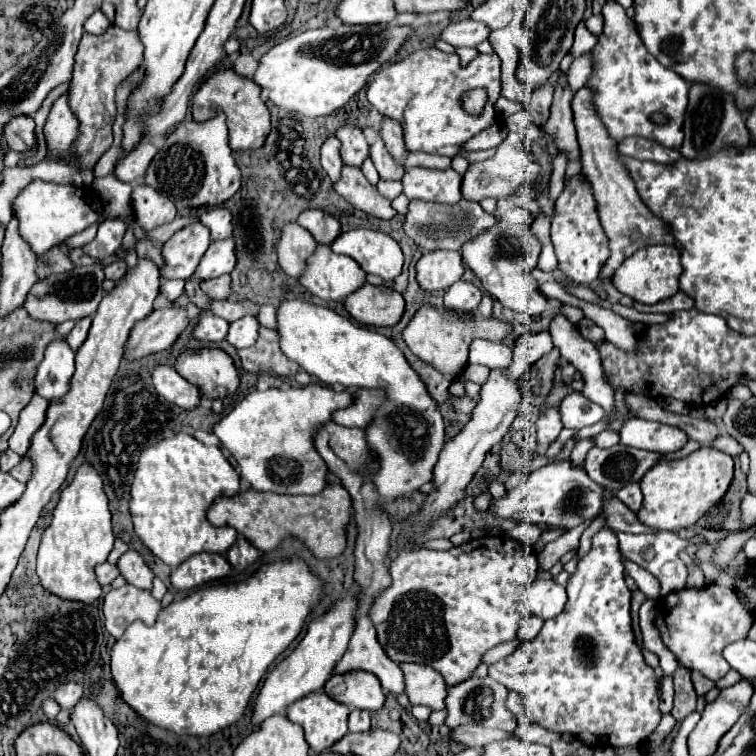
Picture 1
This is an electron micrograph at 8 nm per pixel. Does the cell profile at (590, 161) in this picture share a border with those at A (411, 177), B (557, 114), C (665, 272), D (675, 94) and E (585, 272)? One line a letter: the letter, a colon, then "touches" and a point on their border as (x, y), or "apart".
A: apart
B: touches (574, 126)
C: touches (637, 250)
D: touches (598, 115)
E: touches (599, 220)

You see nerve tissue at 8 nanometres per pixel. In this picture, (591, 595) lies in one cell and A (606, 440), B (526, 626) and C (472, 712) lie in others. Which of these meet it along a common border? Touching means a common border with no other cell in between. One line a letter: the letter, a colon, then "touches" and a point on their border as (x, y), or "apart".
A: apart
B: touches (535, 635)
C: touches (498, 681)

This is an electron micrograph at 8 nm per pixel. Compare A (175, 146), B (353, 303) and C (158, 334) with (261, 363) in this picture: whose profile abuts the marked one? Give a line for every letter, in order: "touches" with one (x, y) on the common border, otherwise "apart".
A: apart
B: apart
C: apart

